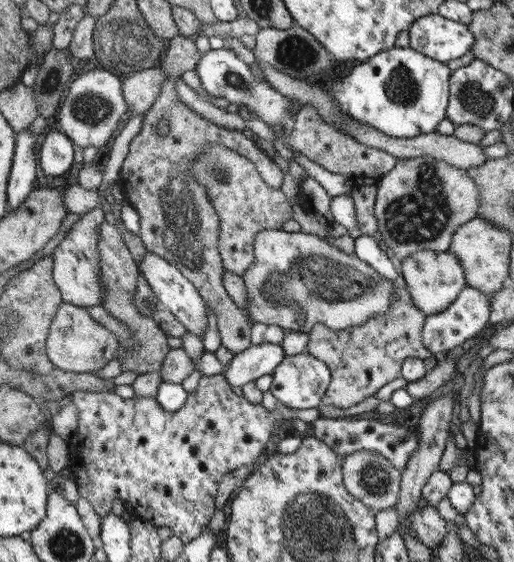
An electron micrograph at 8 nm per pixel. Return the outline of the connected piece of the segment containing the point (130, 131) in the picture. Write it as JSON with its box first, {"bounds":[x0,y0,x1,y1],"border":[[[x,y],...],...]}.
{"bounds":[96,113,144,195],"border":[[[138,113],[134,117],[128,117],[124,129],[120,131],[120,135],[112,141],[112,147],[110,147],[110,153],[108,153],[108,163],[104,167],[104,181],[102,185],[96,189],[96,193],[102,195],[106,183],[110,181],[118,181],[118,175],[120,175],[120,169],[122,169],[122,163],[128,155],[128,147],[130,147],[130,141],[140,133],[142,129],[142,121],[144,121],[144,113]]]}

